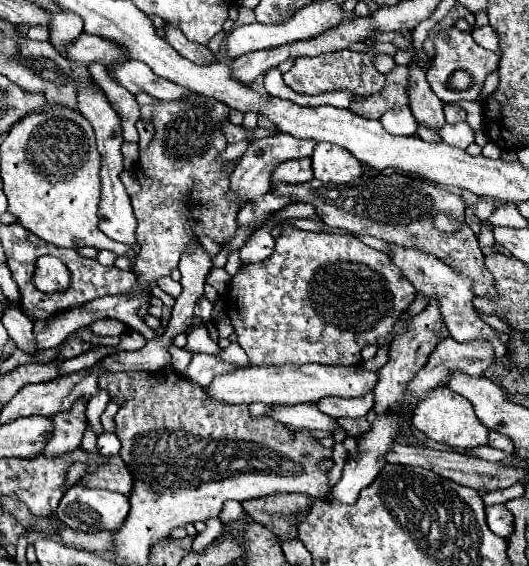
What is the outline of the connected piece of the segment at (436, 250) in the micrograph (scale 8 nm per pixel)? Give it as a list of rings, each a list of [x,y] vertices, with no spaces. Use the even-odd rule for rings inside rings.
[[[394,172],[392,176],[384,176],[384,174],[376,174],[376,176],[362,176],[360,180],[354,180],[354,182],[344,184],[344,186],[336,186],[336,184],[322,184],[320,180],[310,180],[310,182],[304,182],[304,184],[284,184],[284,182],[276,182],[276,184],[272,184],[272,192],[274,192],[276,196],[288,196],[288,198],[292,198],[292,200],[296,200],[296,202],[308,202],[308,204],[312,204],[312,206],[316,208],[318,218],[320,218],[324,224],[328,224],[328,226],[336,226],[336,228],[342,228],[342,230],[352,232],[352,234],[370,234],[370,236],[374,236],[374,238],[382,238],[382,240],[386,240],[386,242],[392,242],[392,244],[404,246],[404,248],[418,248],[418,250],[422,250],[422,252],[430,252],[432,256],[436,256],[438,260],[442,260],[444,264],[448,264],[456,274],[460,274],[460,276],[468,276],[468,278],[472,280],[472,292],[474,292],[474,296],[486,296],[486,298],[498,296],[498,292],[496,292],[496,288],[494,288],[494,278],[492,278],[492,274],[490,274],[490,272],[486,272],[486,266],[484,266],[484,254],[482,254],[482,252],[480,252],[480,248],[478,248],[478,240],[476,240],[474,232],[464,224],[464,202],[460,200],[460,196],[456,196],[456,194],[448,192],[448,188],[444,188],[444,186],[436,186],[436,184],[430,184],[430,182],[422,180],[422,178],[412,178],[412,176],[396,174],[396,172]],[[438,212],[448,212],[448,214],[450,214],[450,216],[454,216],[456,220],[462,220],[462,224],[464,224],[464,226],[462,226],[462,230],[452,232],[452,234],[442,234],[442,232],[438,232],[438,230],[434,228],[434,216],[436,216]]]

